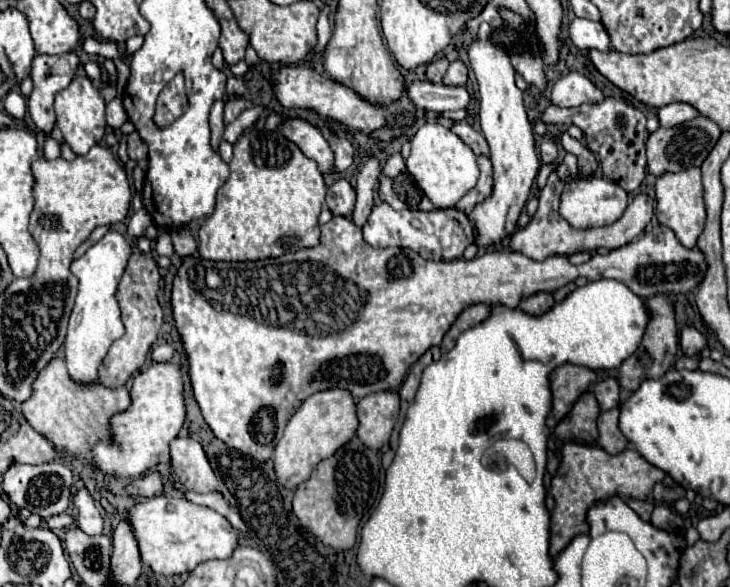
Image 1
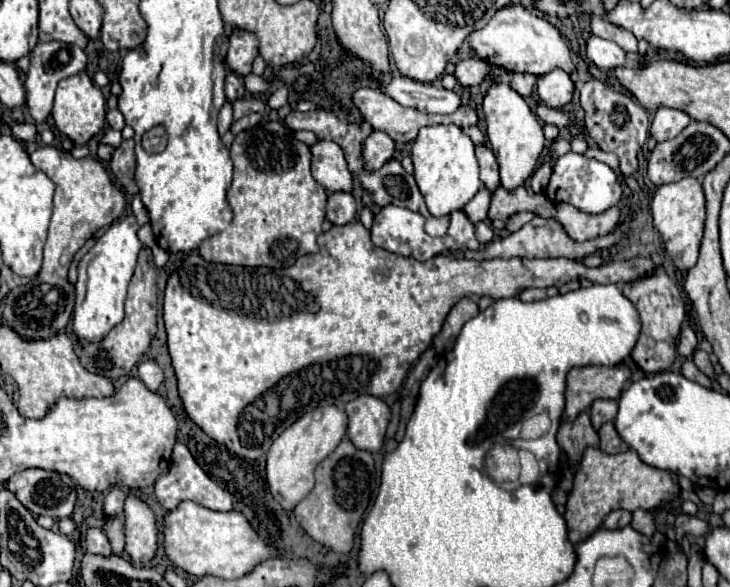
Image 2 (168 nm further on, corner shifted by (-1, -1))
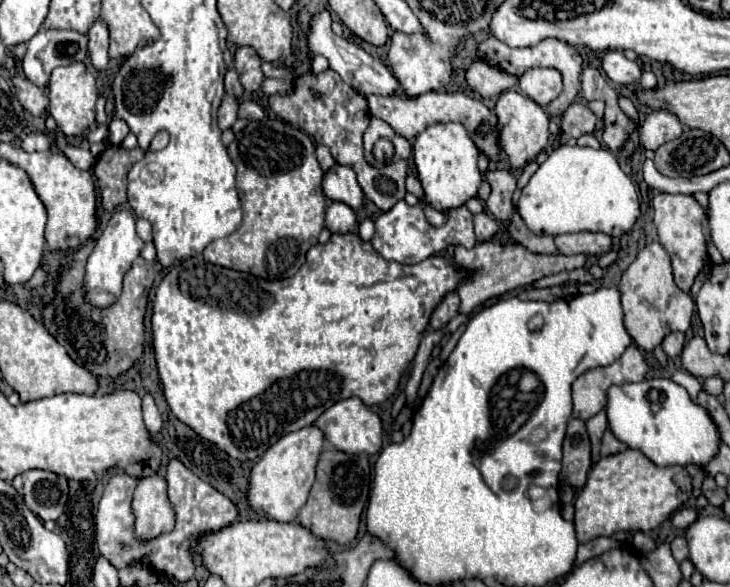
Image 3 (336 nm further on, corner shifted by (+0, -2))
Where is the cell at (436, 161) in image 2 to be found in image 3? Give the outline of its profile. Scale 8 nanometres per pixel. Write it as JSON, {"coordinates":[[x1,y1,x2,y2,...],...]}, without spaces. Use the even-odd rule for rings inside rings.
{"coordinates":[[460,122,432,124,414,142,414,164,424,188,424,200,436,210,452,210,476,198,482,174,478,170,478,148]]}

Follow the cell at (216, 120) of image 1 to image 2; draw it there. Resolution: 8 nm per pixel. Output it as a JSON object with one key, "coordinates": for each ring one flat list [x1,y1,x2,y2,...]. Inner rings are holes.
{"coordinates":[[225,101,225,105,223,105,223,107,221,107,221,111,219,111,219,135,227,133,227,131,229,131,229,127,231,127,231,123,233,123,231,103,229,103,229,101]]}

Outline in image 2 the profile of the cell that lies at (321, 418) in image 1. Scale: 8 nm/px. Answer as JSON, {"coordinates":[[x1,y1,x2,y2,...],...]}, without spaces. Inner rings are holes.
{"coordinates":[[317,407,311,413,305,413,299,421,295,421,291,427,287,427,271,445,267,453,267,485,275,501,281,505,285,511,293,511,295,505,309,495,309,491,315,485,313,471,315,467,335,451,339,441,343,439,347,431,347,415,333,407]]}

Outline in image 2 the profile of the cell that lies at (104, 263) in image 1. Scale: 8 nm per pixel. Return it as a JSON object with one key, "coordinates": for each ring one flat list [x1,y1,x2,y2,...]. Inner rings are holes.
{"coordinates":[[127,215,115,221,89,249,79,263,79,279,75,283,75,311,73,311,73,333,79,339,101,341,117,323,123,319,123,301,127,285,131,281,141,241,137,237,135,215]]}

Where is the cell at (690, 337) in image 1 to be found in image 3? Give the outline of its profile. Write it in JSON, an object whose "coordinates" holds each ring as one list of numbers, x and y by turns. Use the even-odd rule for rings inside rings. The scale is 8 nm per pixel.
{"coordinates":[[672,332,672,334,668,334,668,336,664,338,662,348,664,348,664,352,666,352,670,358,674,358,674,356,678,356,678,354,684,350,684,344,686,344,686,334,684,334,684,332]]}

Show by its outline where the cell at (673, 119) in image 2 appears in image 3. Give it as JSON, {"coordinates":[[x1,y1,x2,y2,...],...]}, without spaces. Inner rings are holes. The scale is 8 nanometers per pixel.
{"coordinates":[[654,110,640,124,640,142,648,150,658,150,662,144,678,138,682,134,680,120,668,110]]}

